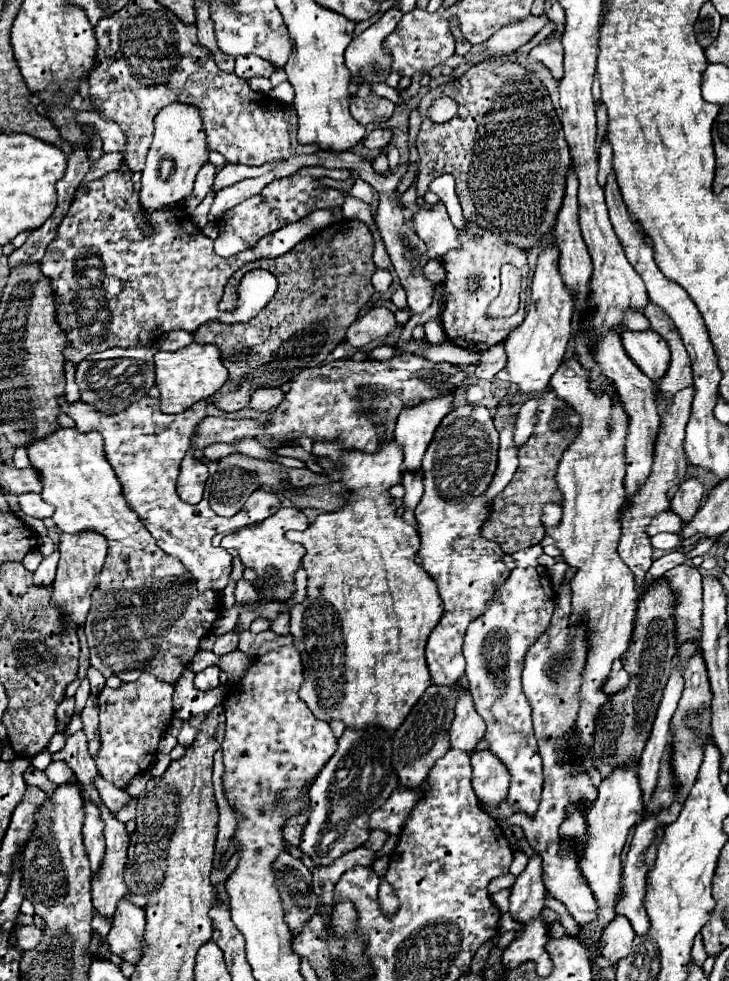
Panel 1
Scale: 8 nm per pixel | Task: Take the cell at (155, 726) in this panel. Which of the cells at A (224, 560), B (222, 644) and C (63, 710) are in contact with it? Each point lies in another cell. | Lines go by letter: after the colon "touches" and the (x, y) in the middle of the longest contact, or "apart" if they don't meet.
A: apart
B: apart
C: apart

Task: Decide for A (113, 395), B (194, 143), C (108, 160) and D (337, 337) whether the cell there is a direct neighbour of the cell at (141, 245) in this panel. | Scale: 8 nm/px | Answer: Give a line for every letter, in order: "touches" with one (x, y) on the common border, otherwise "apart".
A: touches (116, 346)
B: touches (160, 209)
C: touches (101, 177)
D: touches (280, 254)

